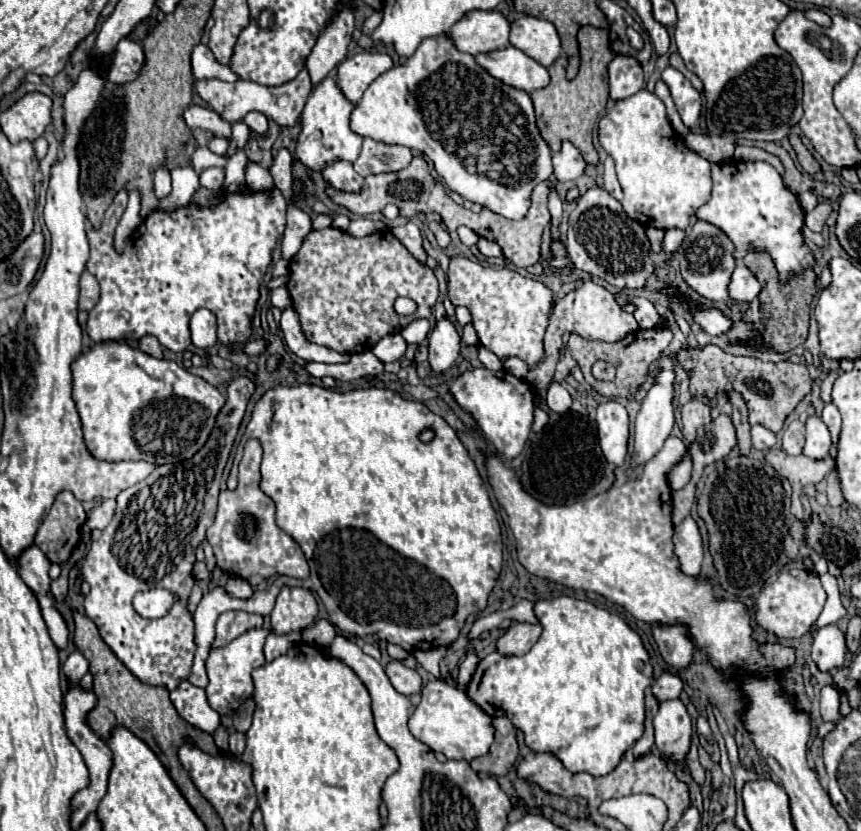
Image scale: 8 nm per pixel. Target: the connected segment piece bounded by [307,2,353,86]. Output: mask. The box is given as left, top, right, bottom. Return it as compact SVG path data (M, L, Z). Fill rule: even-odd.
M345 2L339 4L339 14L327 24L319 36L313 52L307 58L307 70L313 86L317 86L327 74L331 74L347 56L353 34L353 10Z

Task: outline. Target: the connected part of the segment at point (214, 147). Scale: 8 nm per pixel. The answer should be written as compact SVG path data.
M211 138L207 148L213 152L213 154L219 154L219 156L225 156L227 154L227 148L229 148L229 142L225 142L225 138Z

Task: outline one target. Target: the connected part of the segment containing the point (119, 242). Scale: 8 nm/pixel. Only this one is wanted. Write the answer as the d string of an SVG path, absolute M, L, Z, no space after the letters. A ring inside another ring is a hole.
M129 192L129 202L127 202L127 208L119 220L119 226L117 226L117 232L115 232L115 250L121 254L121 250L125 248L125 240L127 236L139 226L141 222L141 216L139 216L139 208L141 208L141 196L139 192Z

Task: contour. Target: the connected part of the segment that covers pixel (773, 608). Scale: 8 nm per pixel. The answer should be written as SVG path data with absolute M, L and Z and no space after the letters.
M803 568L783 570L781 576L757 596L753 604L753 610L755 610L753 622L757 628L773 634L775 638L801 638L821 614L825 600L827 600L827 594L817 574Z

